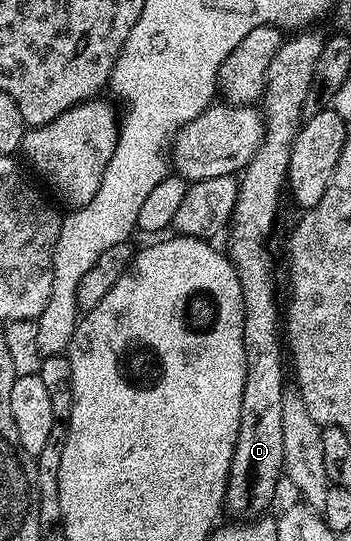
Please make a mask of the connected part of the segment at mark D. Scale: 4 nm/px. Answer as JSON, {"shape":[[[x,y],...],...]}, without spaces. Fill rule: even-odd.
{"shape":[[[306,29],[303,30],[301,33],[294,33],[289,36],[281,45],[280,49],[276,49],[276,57],[272,57],[272,65],[268,65],[268,77],[266,78],[266,92],[262,94],[262,98],[260,100],[260,114],[266,124],[266,132],[262,134],[262,144],[260,145],[260,149],[256,149],[256,153],[252,156],[252,158],[248,161],[248,165],[246,167],[243,167],[241,172],[240,172],[240,178],[238,179],[238,196],[236,197],[236,205],[232,209],[232,215],[230,217],[230,222],[228,224],[228,234],[225,236],[226,243],[228,246],[230,246],[230,251],[228,250],[228,258],[231,263],[234,264],[234,271],[238,274],[238,280],[240,281],[240,289],[242,290],[242,300],[244,301],[244,309],[246,312],[244,313],[244,361],[246,362],[246,372],[244,373],[244,393],[240,397],[240,433],[236,437],[236,449],[232,453],[232,465],[230,466],[230,472],[228,473],[228,481],[226,482],[226,502],[224,504],[225,510],[227,512],[231,511],[233,518],[238,521],[246,521],[249,520],[251,517],[258,517],[261,516],[263,513],[269,512],[266,511],[270,507],[270,502],[273,501],[274,499],[274,494],[277,493],[278,491],[278,478],[281,480],[283,478],[284,472],[283,472],[283,467],[285,465],[284,463],[284,444],[283,444],[283,406],[284,406],[284,395],[286,395],[288,391],[288,386],[286,386],[286,379],[284,376],[282,376],[282,355],[284,359],[284,347],[282,344],[282,347],[280,344],[278,344],[278,335],[280,339],[280,309],[278,313],[278,299],[276,296],[274,296],[274,255],[272,252],[270,252],[270,234],[273,233],[274,231],[274,222],[277,221],[278,219],[278,206],[281,205],[282,203],[282,195],[284,199],[284,192],[287,190],[288,187],[288,172],[290,169],[290,158],[292,157],[292,145],[294,144],[294,139],[298,135],[298,130],[302,128],[303,122],[304,122],[304,108],[306,106],[306,98],[309,97],[309,95],[312,94],[312,88],[310,86],[315,86],[316,80],[314,77],[314,70],[316,69],[316,65],[320,61],[320,53],[322,52],[324,46],[324,39],[323,36],[318,36],[316,32],[314,32],[314,29]]]}

